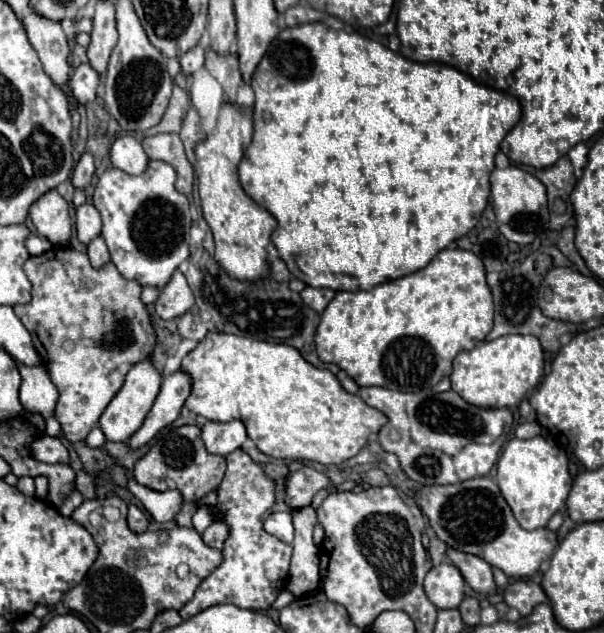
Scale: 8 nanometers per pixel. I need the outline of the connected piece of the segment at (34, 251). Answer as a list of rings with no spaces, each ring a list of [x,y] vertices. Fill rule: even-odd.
[[[29,234],[27,240],[25,240],[25,246],[27,246],[31,256],[39,256],[39,254],[43,254],[43,252],[53,248],[53,244],[47,238],[39,238],[37,234]]]

